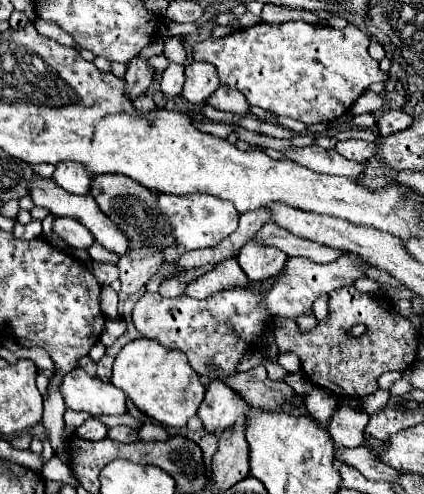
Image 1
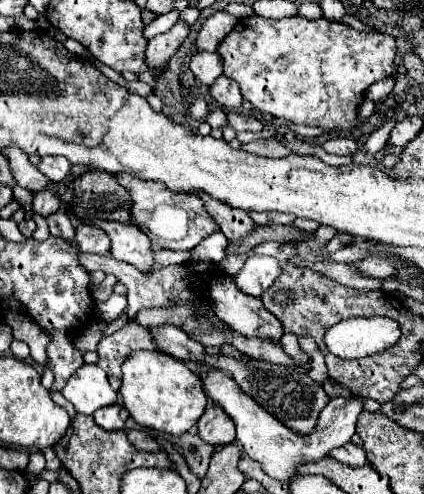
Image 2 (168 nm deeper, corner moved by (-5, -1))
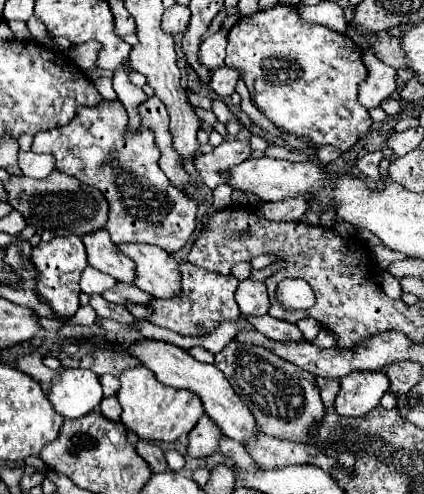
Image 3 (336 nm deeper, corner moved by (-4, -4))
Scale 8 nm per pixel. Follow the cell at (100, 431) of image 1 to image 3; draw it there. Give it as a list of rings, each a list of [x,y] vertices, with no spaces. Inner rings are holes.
[[[109,396],[109,398],[101,400],[99,412],[101,412],[105,418],[109,418],[109,420],[119,420],[121,408],[119,408],[119,402],[117,402],[117,396]]]

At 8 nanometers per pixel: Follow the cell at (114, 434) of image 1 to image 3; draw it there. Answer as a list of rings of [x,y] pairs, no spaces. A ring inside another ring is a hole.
[[[139,440],[139,442],[137,442],[137,452],[139,452],[139,456],[149,464],[149,468],[151,468],[153,474],[159,474],[159,472],[165,472],[165,470],[167,470],[165,454],[163,454],[163,450],[161,450],[159,446],[149,444],[149,442],[145,442],[145,440]]]

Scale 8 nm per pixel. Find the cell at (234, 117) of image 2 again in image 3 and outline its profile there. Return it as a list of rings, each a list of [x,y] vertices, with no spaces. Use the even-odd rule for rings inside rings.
[[[215,98],[215,100],[211,102],[211,110],[213,110],[213,114],[217,116],[217,120],[223,122],[223,124],[225,124],[227,120],[235,120],[235,116],[231,114],[231,110],[229,110],[219,98]]]

